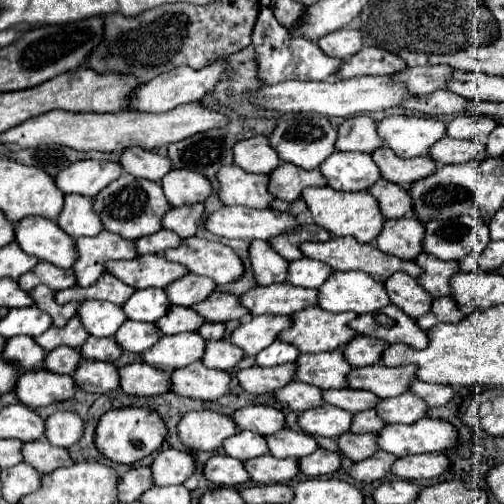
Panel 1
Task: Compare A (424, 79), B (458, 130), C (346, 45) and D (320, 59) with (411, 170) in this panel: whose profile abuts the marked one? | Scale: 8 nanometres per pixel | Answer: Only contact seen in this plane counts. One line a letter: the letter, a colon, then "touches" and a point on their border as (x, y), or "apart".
A: apart
B: apart
C: apart
D: apart

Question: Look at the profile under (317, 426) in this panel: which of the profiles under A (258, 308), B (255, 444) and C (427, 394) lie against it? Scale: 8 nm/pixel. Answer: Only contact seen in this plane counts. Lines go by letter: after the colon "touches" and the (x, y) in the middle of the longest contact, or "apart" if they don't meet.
A: apart
B: apart
C: apart

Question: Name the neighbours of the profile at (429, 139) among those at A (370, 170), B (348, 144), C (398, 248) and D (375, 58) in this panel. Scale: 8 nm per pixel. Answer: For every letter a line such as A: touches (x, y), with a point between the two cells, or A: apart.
A: apart
B: touches (378, 134)
C: apart
D: apart

